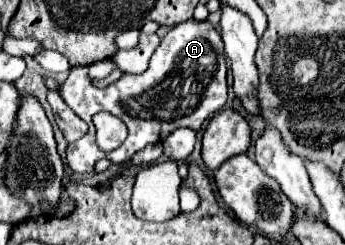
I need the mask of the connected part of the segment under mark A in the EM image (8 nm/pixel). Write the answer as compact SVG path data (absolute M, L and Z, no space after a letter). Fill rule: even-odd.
M187 20L183 24L177 24L175 28L171 28L161 38L161 44L157 46L157 50L151 56L149 68L143 74L127 74L127 72L123 72L123 76L117 82L109 84L107 88L93 86L89 82L85 66L83 68L71 68L69 78L59 88L59 94L69 104L69 108L89 124L89 130L87 130L87 134L81 140L69 144L69 148L67 148L67 166L73 172L77 172L77 174L85 174L85 172L93 172L95 162L101 160L101 158L111 158L113 164L123 164L125 160L129 160L137 150L145 148L147 144L163 142L179 126L185 126L185 128L191 128L191 130L199 130L201 124L207 118L211 118L215 112L219 112L225 106L225 102L227 102L227 78L225 76L227 76L225 52L223 52L223 42L221 42L219 32L213 28L213 24L209 24L209 22L195 22L195 20ZM101 110L113 112L129 128L129 136L127 136L125 144L121 148L113 150L111 154L101 152L97 148L97 144L95 144L95 126L93 126L91 118L93 118L93 114L97 114Z

